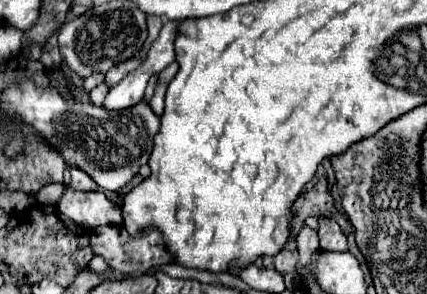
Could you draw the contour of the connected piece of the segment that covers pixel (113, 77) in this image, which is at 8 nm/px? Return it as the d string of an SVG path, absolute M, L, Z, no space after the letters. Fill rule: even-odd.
M137 58L127 60L127 62L123 62L123 64L117 64L115 68L111 68L111 70L105 74L105 84L107 84L109 88L113 88L113 86L119 84L129 72L133 72L137 66L139 66L139 60L137 60Z

